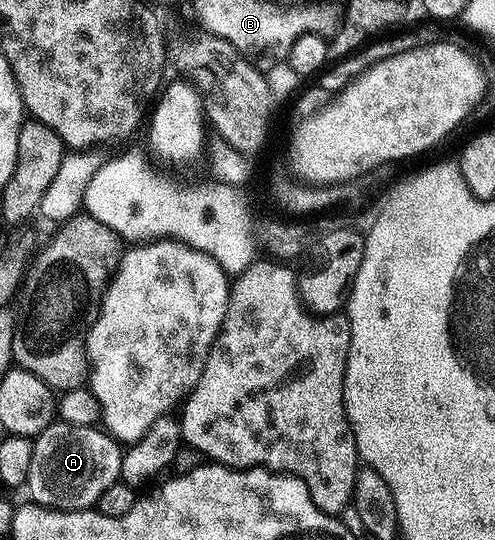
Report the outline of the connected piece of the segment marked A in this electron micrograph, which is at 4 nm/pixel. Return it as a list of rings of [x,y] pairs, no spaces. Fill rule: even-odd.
[[[59,419],[53,420],[33,440],[34,454],[30,459],[30,475],[26,491],[30,493],[31,502],[48,509],[82,510],[93,508],[99,504],[103,491],[120,480],[121,444],[105,430],[91,425],[68,425]]]

